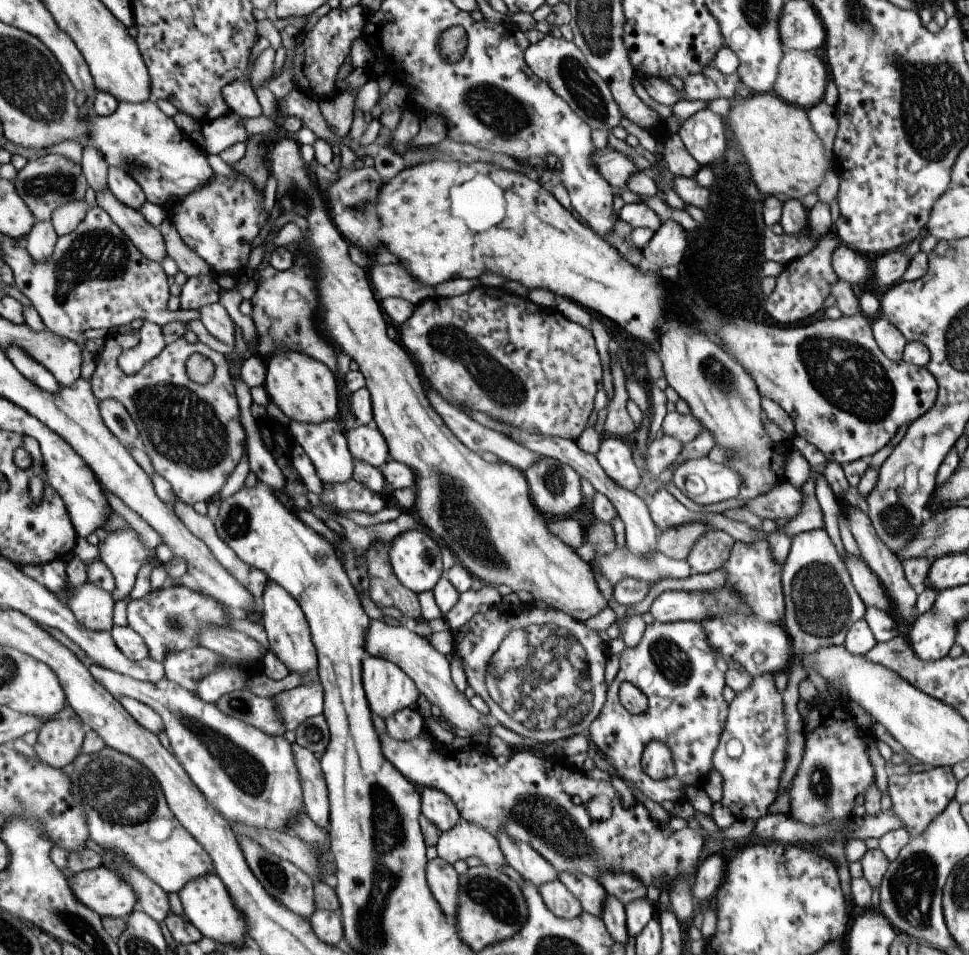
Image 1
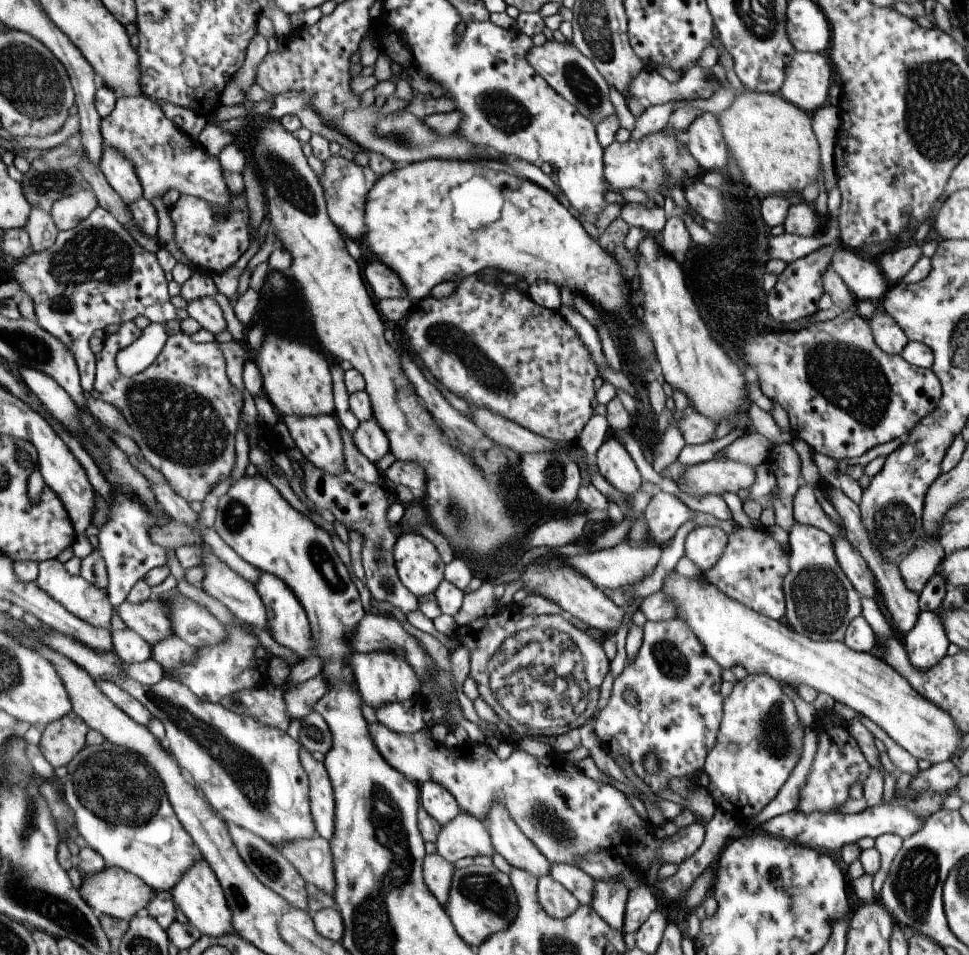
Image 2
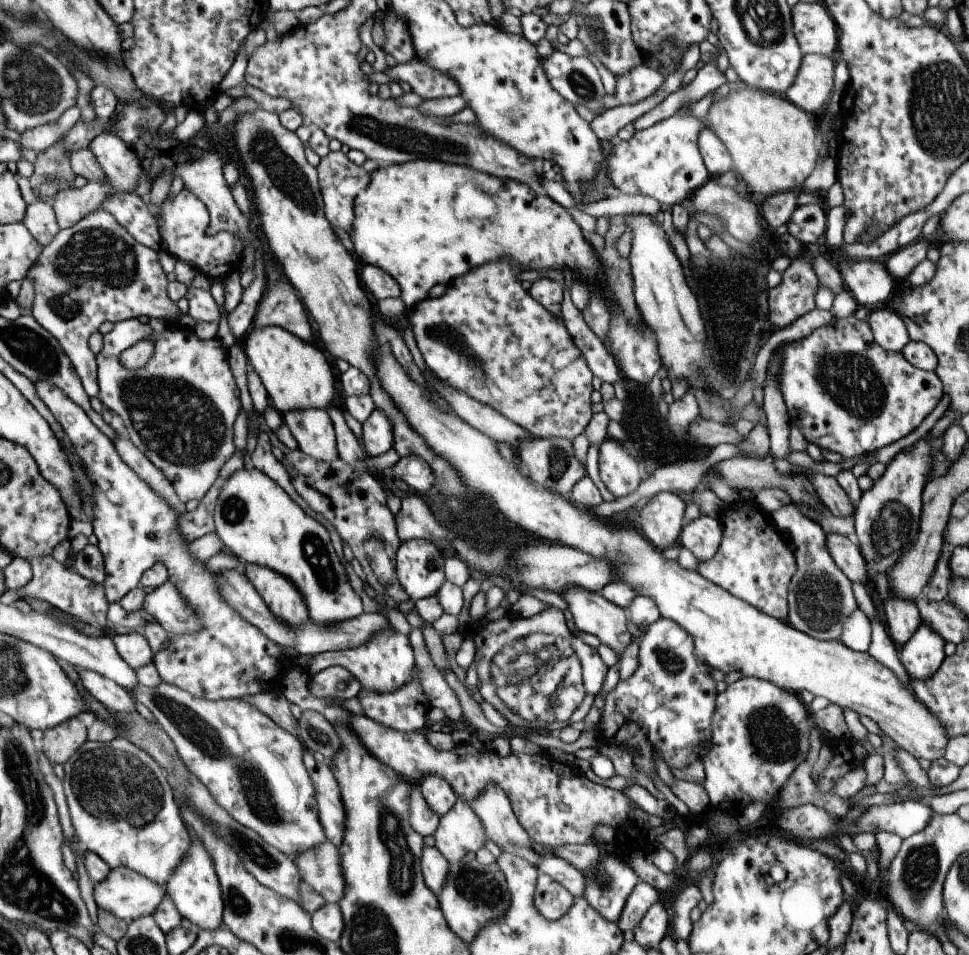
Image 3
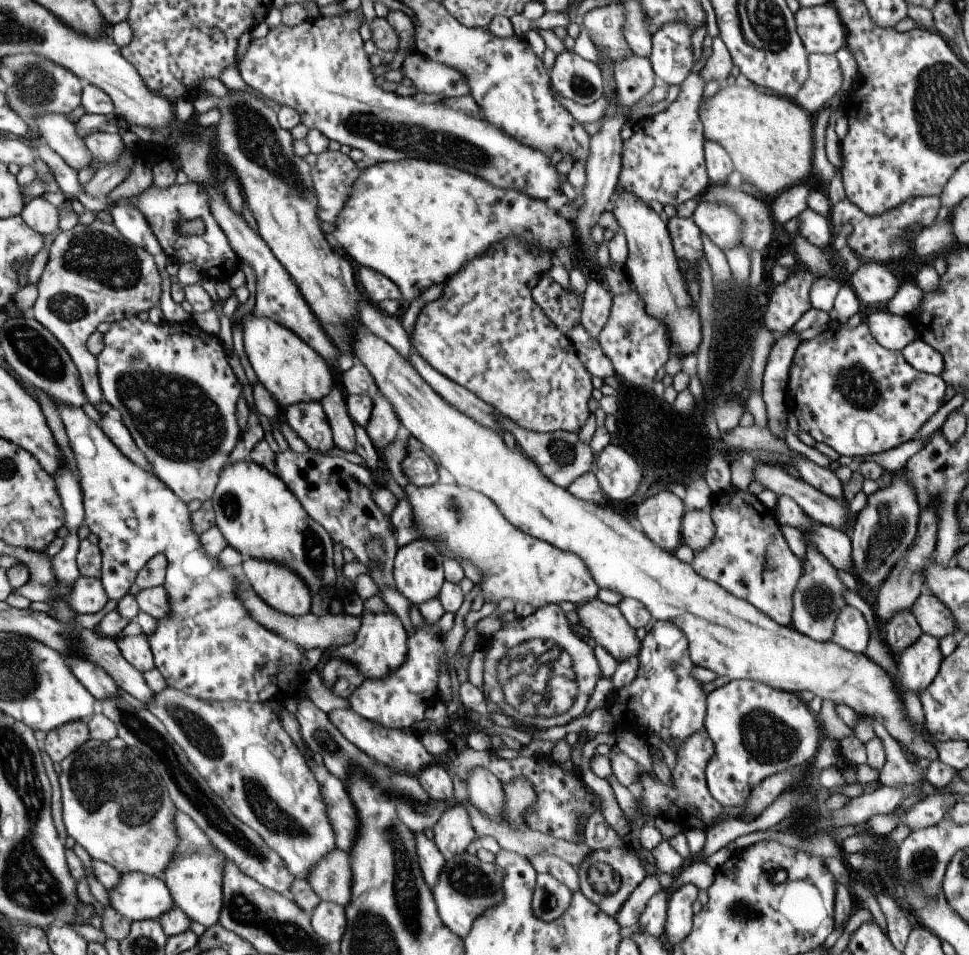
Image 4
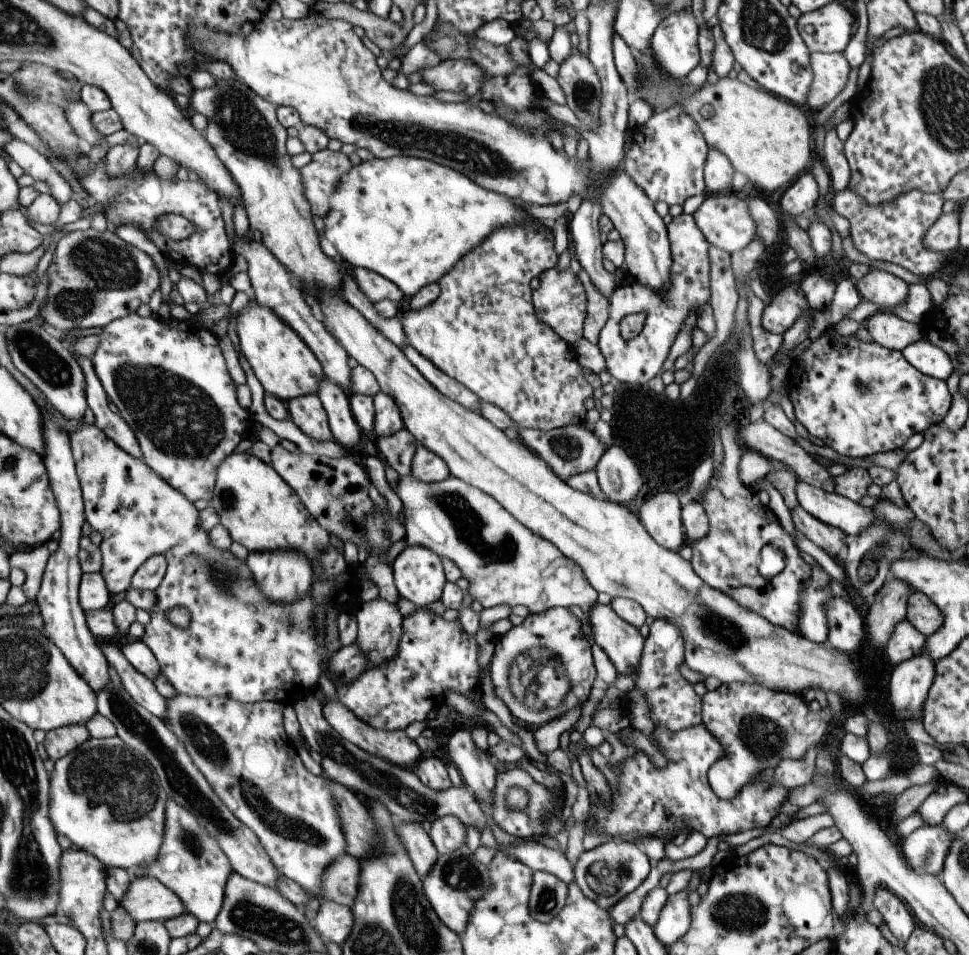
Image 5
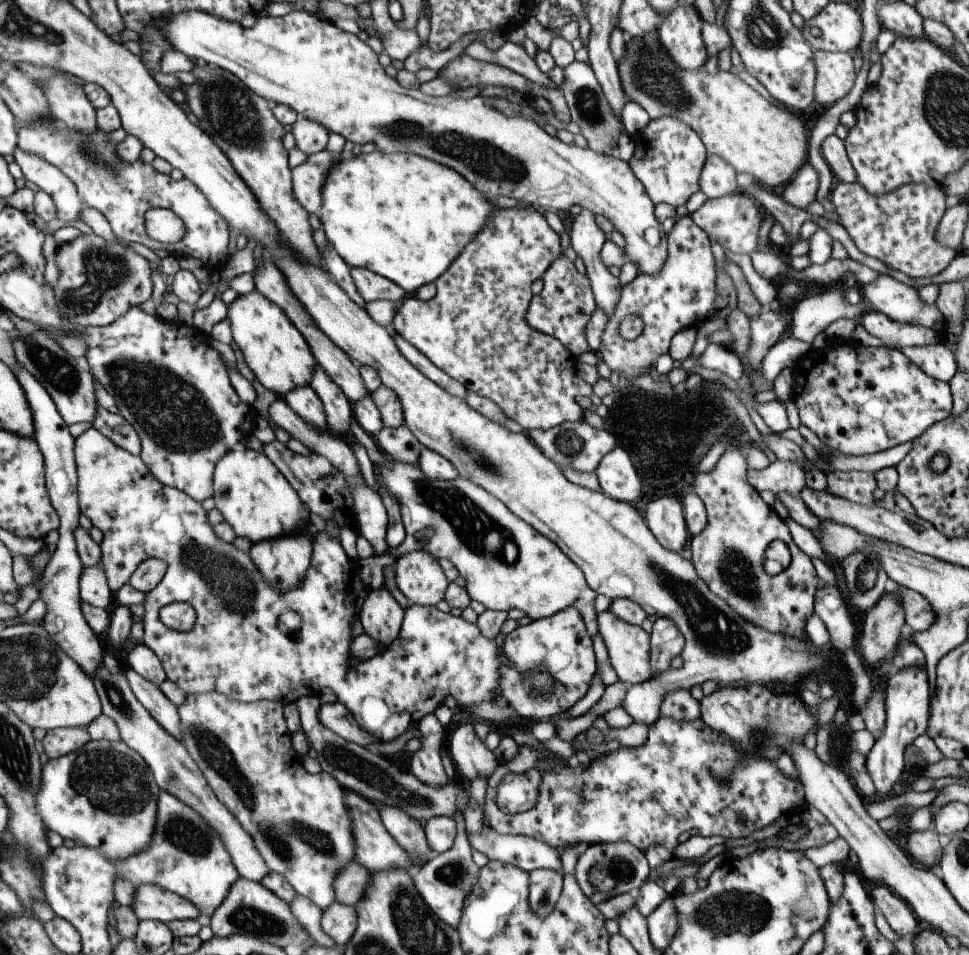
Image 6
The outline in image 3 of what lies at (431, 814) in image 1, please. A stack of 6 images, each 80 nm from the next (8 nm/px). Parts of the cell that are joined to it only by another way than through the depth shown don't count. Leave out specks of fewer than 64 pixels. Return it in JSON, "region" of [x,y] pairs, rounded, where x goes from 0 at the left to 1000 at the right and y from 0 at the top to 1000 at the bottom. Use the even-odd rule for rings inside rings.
{"region":[[[443,810],[430,823],[443,848],[447,848],[447,851],[453,855],[457,854],[461,848],[465,848],[465,844],[470,841],[471,832],[465,827],[463,819],[459,819],[459,815]]]}

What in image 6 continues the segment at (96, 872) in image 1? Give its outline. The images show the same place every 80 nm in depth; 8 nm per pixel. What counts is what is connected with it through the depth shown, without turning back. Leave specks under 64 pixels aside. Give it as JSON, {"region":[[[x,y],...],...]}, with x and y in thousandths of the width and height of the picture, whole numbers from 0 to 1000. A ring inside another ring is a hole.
{"region":[[[161,926],[139,929],[138,942],[132,950],[143,964],[156,962],[170,968],[189,962],[208,964],[207,957],[196,945]]]}

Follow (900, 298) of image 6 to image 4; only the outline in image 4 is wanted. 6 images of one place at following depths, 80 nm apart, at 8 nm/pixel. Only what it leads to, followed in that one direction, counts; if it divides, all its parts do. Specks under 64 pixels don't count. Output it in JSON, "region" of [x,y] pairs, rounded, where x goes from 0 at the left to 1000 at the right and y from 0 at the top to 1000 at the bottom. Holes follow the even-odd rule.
{"region":[[[888,273],[873,296],[880,303],[889,320],[920,314],[929,299],[918,279],[903,273]]]}

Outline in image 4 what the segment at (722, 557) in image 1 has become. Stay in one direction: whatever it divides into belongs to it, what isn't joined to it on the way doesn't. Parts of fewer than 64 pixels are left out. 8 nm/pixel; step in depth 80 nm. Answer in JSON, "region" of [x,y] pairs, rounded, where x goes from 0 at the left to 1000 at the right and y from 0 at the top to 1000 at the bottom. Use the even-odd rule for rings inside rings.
{"region":[[[717,533],[704,540],[702,549],[703,570],[711,572],[715,579],[727,575],[737,560],[737,551],[731,534]]]}

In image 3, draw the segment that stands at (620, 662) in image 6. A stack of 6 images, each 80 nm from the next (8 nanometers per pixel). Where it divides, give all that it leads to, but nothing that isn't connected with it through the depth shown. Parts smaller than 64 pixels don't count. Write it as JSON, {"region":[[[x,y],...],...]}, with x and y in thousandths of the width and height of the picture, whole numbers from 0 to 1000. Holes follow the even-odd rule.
{"region":[[[589,614],[587,618],[583,618],[577,624],[585,632],[584,639],[591,645],[591,653],[595,660],[616,667],[618,673],[628,676],[637,687],[642,687],[647,676],[649,676],[649,670],[651,670],[652,666],[645,654],[645,641],[639,635],[626,630],[617,620],[595,618],[595,614]]]}

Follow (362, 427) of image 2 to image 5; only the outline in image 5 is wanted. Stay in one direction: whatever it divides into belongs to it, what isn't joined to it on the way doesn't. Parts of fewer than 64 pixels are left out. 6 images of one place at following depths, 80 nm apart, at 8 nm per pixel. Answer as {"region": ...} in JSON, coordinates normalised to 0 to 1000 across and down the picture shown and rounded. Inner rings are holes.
{"region":[[[389,409],[384,415],[386,425],[385,457],[386,460],[408,454],[416,448],[416,443],[406,418],[396,410]]]}

